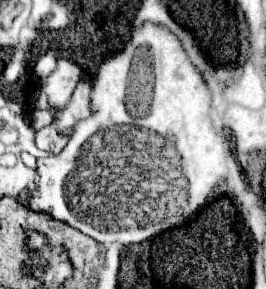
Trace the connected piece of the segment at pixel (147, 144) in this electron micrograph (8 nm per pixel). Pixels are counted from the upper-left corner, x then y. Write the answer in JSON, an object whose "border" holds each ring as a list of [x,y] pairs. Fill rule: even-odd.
{"border":[[[145,21],[133,29],[125,49],[99,65],[91,93],[91,117],[73,127],[73,133],[59,155],[47,155],[37,161],[39,185],[27,197],[25,205],[35,213],[45,213],[67,223],[105,245],[115,241],[125,245],[141,243],[159,235],[159,231],[167,231],[167,227],[179,227],[179,223],[183,223],[191,211],[199,211],[199,207],[203,207],[211,195],[227,191],[227,195],[235,197],[249,187],[245,173],[231,151],[227,135],[213,127],[209,107],[211,89],[207,87],[205,75],[191,63],[179,37],[165,25]],[[137,49],[145,49],[145,61],[149,61],[151,67],[149,87],[153,87],[153,95],[149,93],[149,99],[133,99],[131,91],[131,63]]]}

